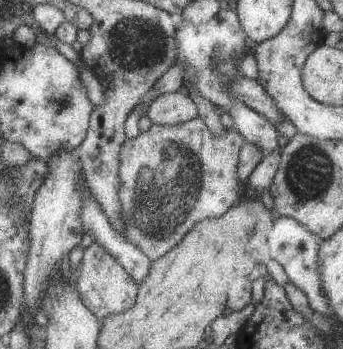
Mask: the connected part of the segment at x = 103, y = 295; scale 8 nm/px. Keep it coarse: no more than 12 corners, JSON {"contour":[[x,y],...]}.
{"contour":[[100,243],[84,253],[79,291],[102,320],[132,310],[141,283]]}

